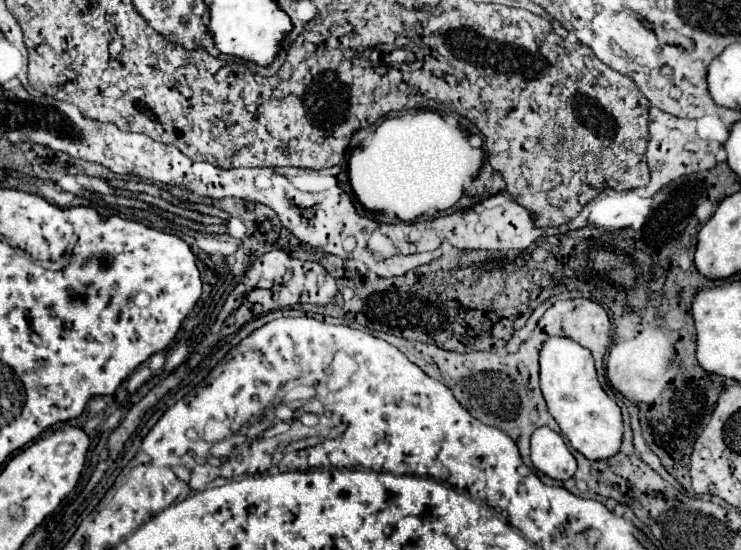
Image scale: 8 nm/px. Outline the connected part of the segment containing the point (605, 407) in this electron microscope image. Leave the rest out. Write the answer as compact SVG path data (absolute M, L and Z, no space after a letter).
M554 338L540 352L540 386L548 412L558 422L572 448L588 460L606 460L620 450L622 414L598 382L592 354L570 338Z

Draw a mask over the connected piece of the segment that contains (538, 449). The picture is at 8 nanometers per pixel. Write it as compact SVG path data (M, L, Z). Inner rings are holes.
M542 426L532 434L530 456L532 464L554 480L568 480L576 472L576 460L572 452L566 448L562 436L548 426Z

